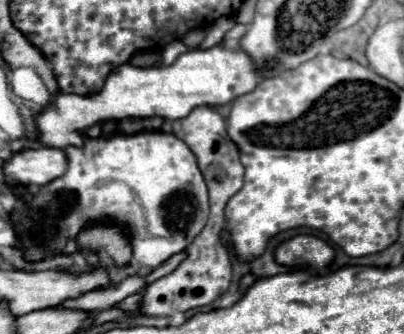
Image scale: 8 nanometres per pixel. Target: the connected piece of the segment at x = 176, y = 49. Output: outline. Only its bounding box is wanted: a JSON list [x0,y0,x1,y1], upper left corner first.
[162,40,187,65]

